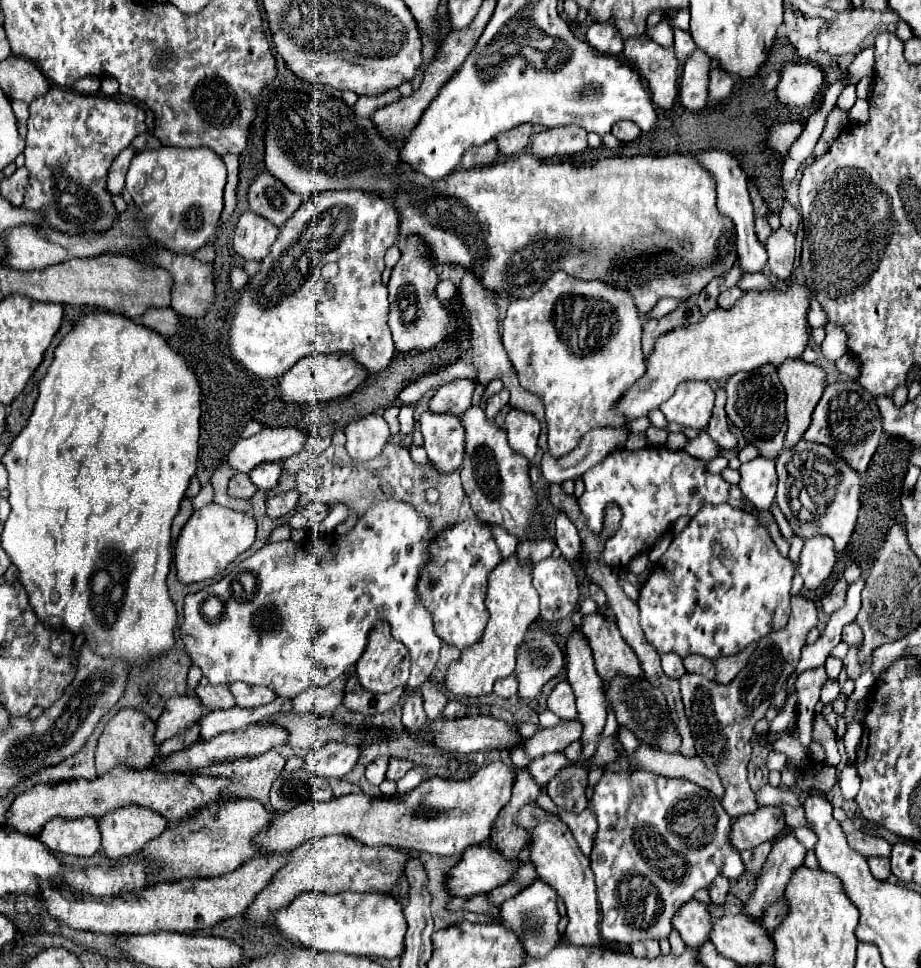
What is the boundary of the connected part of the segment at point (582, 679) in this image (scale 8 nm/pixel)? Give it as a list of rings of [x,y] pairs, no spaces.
[[[576,630],[570,634],[568,638],[568,682],[572,684],[574,688],[574,694],[576,694],[576,710],[578,710],[578,722],[582,722],[584,730],[582,730],[582,754],[578,758],[580,764],[588,762],[596,748],[598,748],[598,742],[602,738],[602,730],[604,730],[604,724],[606,724],[606,710],[608,710],[608,702],[606,702],[606,696],[604,696],[604,682],[602,678],[598,676],[596,668],[594,668],[594,656],[592,656],[592,650],[588,648],[588,642],[584,640],[584,636],[580,636]]]

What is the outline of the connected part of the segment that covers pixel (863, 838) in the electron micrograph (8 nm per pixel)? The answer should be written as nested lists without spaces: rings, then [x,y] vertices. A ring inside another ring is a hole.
[[[834,808],[834,818],[840,822],[850,848],[854,848],[858,854],[870,858],[870,856],[890,856],[890,844],[884,838],[872,836],[872,834],[864,834],[860,830],[854,828],[852,820],[846,816],[846,812],[842,808]]]

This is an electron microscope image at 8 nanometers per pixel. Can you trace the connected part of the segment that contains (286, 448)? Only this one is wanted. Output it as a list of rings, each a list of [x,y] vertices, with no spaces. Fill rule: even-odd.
[[[262,428],[258,434],[238,440],[228,452],[228,466],[248,474],[262,462],[284,460],[298,454],[308,444],[308,436],[296,428]]]

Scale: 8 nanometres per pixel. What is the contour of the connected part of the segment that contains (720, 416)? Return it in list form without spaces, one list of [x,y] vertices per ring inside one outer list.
[[[718,388],[716,400],[714,400],[714,414],[712,414],[712,420],[710,420],[706,430],[718,446],[730,450],[730,448],[736,448],[738,438],[730,432],[728,418],[726,418],[726,412],[724,412],[724,402],[726,402],[726,392],[722,388]]]

